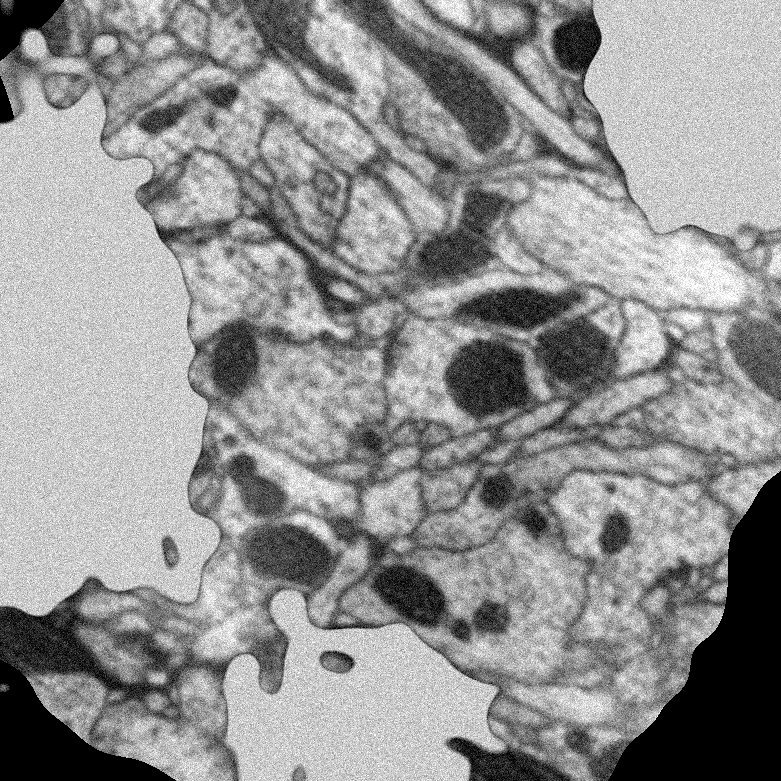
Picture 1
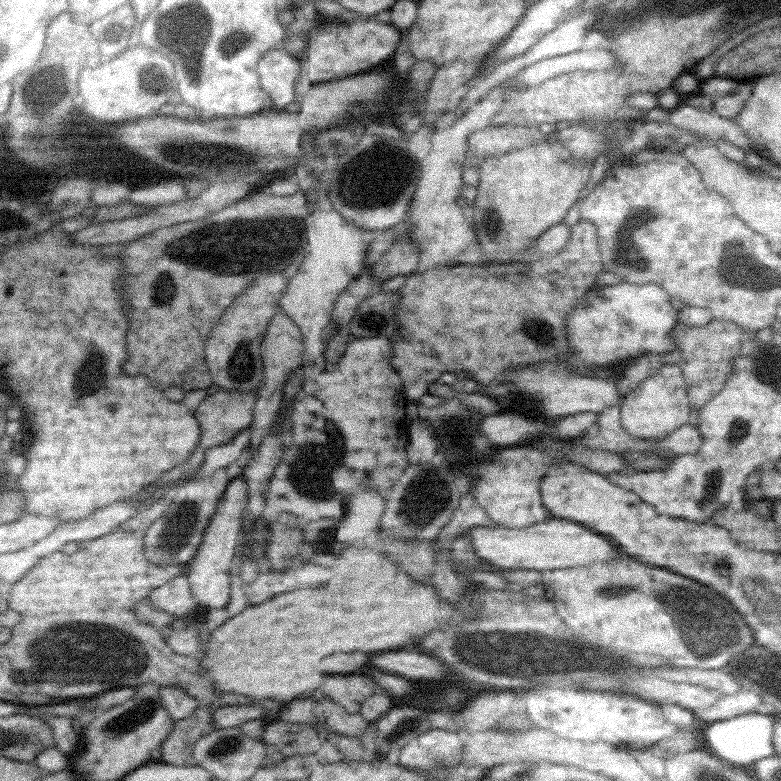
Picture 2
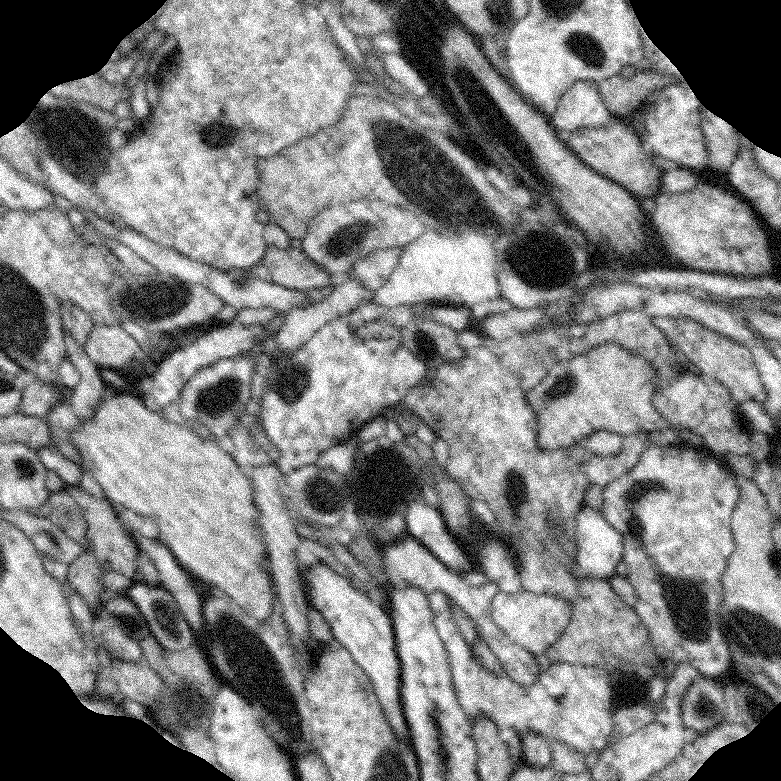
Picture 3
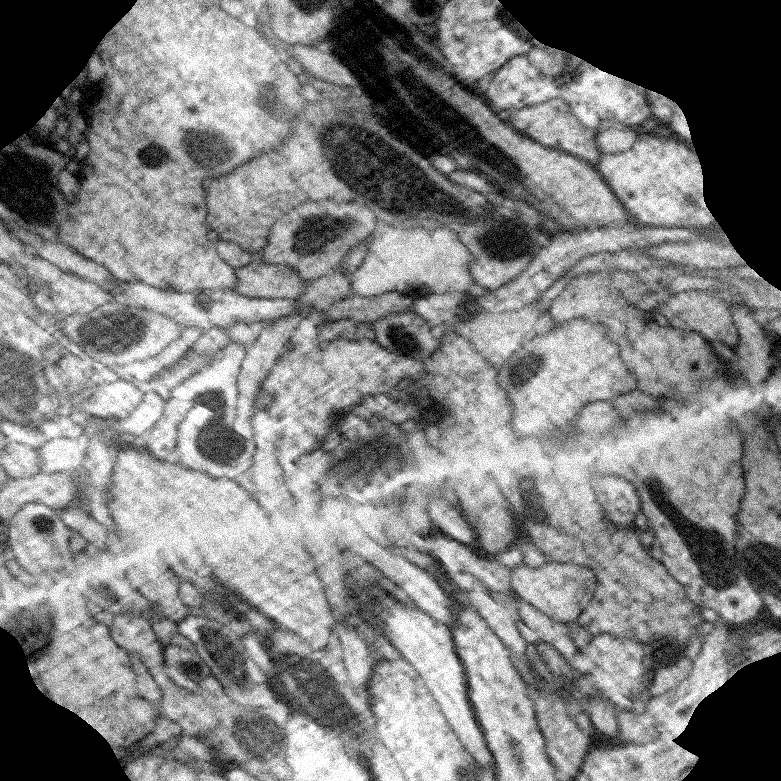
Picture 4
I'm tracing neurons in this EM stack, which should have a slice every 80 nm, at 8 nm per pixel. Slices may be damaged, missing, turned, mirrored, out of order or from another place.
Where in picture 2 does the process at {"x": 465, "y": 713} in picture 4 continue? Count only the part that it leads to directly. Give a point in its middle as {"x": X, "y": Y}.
{"x": 552, "y": 544}

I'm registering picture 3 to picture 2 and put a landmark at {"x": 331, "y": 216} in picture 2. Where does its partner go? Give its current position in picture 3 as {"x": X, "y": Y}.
{"x": 481, "y": 245}

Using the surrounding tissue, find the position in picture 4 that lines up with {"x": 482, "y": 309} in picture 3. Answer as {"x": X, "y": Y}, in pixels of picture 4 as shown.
{"x": 448, "y": 292}

